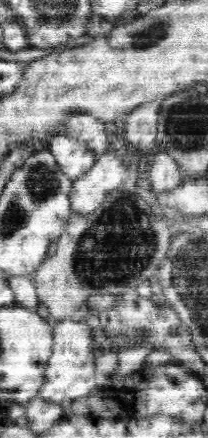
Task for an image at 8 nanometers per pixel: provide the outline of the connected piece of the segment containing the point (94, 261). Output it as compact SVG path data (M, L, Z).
M122 187L113 190L101 203L98 209L89 215L71 213L63 234L57 241L57 252L44 260L33 277L38 300L47 306L57 320L85 322L90 314L86 305L87 299L105 290L111 284L129 285L134 288L138 283L149 280L156 274L156 270L169 253L170 244L174 236L169 223L155 217L149 203L137 194L125 192Z

